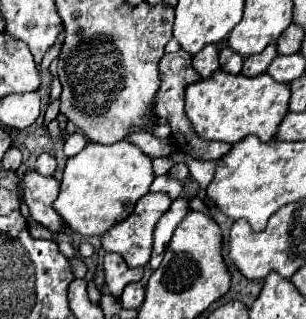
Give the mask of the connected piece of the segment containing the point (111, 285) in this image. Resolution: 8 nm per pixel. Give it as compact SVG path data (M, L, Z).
M105 254L103 270L105 270L105 284L115 298L121 296L127 284L139 282L143 276L143 268L129 268L119 254Z

